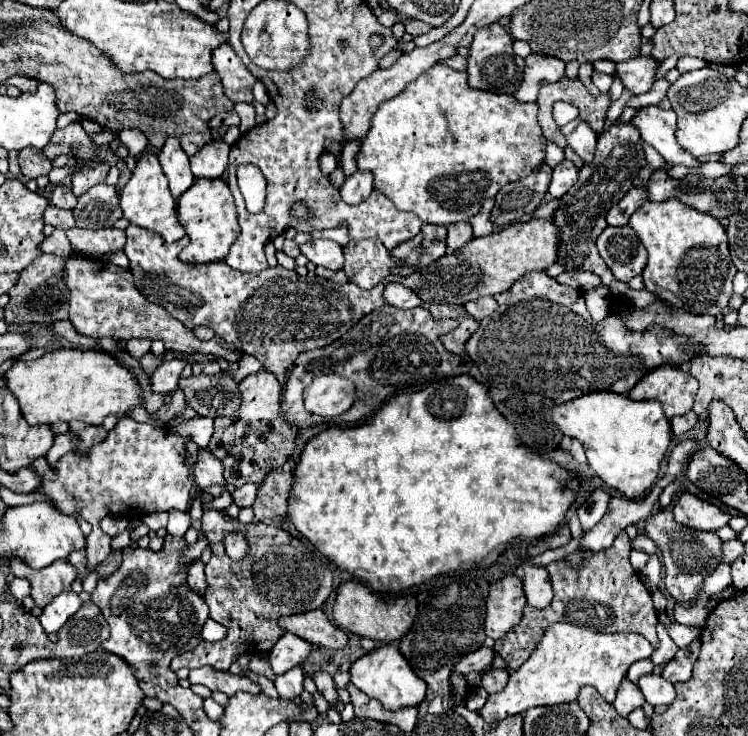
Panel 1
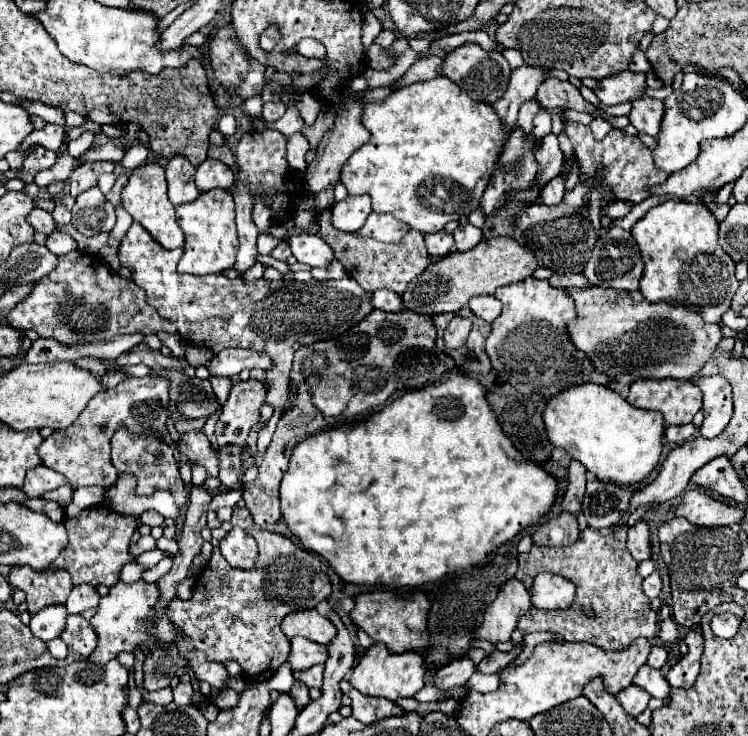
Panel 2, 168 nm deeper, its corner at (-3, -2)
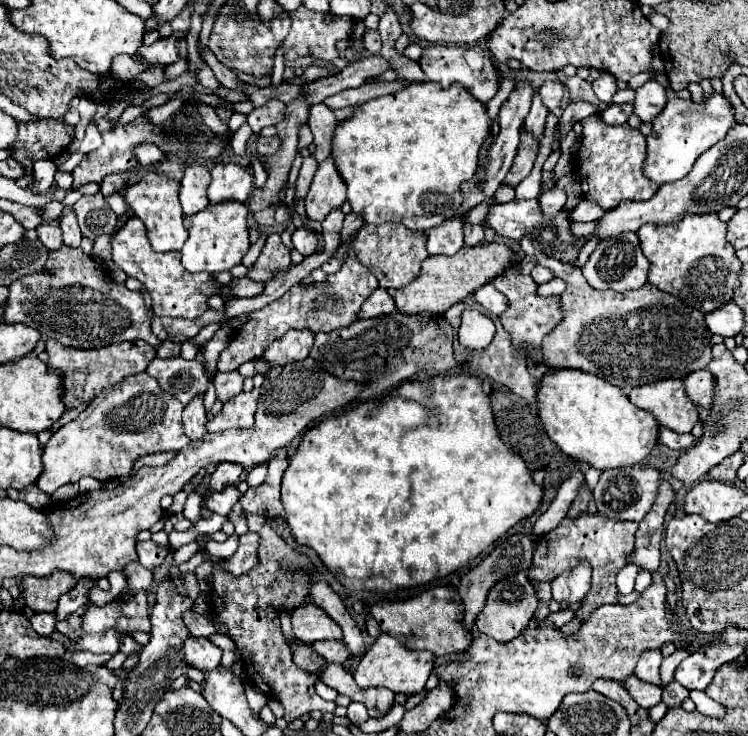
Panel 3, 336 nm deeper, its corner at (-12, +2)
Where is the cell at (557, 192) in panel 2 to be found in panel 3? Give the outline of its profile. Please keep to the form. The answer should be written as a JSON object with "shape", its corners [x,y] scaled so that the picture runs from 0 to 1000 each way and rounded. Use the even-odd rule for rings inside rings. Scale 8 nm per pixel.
{"shape":[[[738,254],[738,257],[733,257],[730,262],[722,265],[725,289],[733,298],[738,298],[754,281],[754,276],[757,276],[757,262],[751,257],[746,257],[746,254]]]}

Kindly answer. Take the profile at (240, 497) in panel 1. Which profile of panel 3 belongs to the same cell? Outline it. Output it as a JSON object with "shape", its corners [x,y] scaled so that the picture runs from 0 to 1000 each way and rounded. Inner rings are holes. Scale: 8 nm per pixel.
{"shape":[[[310,659],[310,662],[305,662],[305,664],[294,667],[294,670],[283,670],[283,673],[273,681],[273,686],[275,686],[283,697],[305,700],[305,697],[307,697],[307,692],[310,692],[310,686],[316,686],[316,683],[318,683],[321,673],[324,673],[324,670],[318,667],[318,662],[316,662],[316,659]]]}

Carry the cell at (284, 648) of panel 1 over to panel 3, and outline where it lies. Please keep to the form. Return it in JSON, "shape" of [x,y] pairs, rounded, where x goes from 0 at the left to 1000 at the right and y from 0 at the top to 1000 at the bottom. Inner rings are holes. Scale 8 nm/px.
{"shape":[[[422,871],[417,882],[439,901],[460,901],[465,895],[465,882],[457,871]]]}

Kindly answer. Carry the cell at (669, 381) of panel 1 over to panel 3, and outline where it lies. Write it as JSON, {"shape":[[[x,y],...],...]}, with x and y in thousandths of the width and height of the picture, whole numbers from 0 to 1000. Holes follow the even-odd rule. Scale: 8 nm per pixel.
{"shape":[[[888,515],[842,531],[842,545],[869,558],[882,577],[904,588],[922,588],[933,572],[933,553],[917,537],[912,515]]]}

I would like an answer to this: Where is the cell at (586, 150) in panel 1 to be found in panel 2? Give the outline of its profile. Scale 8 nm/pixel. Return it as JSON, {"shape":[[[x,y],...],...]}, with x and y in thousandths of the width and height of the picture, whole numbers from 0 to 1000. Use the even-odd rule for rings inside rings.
{"shape":[[[795,159],[787,173],[790,173],[795,189],[806,189],[806,186],[820,175],[820,170],[817,170],[811,162],[806,162],[806,159]]]}

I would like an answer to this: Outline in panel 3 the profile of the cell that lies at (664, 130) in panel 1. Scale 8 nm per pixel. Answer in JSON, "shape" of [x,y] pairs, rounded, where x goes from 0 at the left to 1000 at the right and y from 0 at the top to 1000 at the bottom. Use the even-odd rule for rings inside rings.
{"shape":[[[866,110],[850,121],[848,154],[858,162],[858,167],[872,167],[890,143],[890,121],[877,113]]]}

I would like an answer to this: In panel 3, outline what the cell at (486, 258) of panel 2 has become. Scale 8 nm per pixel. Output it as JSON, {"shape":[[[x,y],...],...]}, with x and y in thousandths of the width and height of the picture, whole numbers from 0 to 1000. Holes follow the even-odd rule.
{"shape":[[[644,330],[626,336],[620,333],[607,349],[575,346],[567,355],[564,371],[551,387],[543,387],[535,395],[524,395],[529,417],[535,425],[596,425],[604,414],[626,406],[639,390],[655,385],[674,365],[687,360],[690,344],[674,330]]]}

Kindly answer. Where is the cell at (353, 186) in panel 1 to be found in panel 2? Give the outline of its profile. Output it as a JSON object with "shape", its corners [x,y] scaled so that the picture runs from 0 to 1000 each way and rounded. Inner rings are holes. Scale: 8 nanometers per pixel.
{"shape":[[[491,265],[464,268],[456,276],[448,276],[443,284],[443,300],[448,311],[461,317],[475,317],[491,300],[496,289],[496,270]]]}

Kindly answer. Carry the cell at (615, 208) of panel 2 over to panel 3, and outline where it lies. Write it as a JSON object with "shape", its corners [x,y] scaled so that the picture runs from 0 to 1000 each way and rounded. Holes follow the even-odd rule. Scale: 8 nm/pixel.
{"shape":[[[778,270],[765,287],[765,300],[773,300],[773,303],[778,303],[778,300],[799,300],[802,295],[807,295],[807,289],[813,289],[813,287],[805,284],[802,279],[797,279],[794,273]]]}

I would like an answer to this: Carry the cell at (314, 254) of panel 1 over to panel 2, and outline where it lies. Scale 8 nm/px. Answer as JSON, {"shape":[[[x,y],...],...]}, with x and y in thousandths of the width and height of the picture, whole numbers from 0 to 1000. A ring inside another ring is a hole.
{"shape":[[[413,314],[386,319],[384,330],[392,341],[392,349],[400,357],[408,357],[416,363],[437,363],[448,352],[445,338],[429,322],[418,319]]]}

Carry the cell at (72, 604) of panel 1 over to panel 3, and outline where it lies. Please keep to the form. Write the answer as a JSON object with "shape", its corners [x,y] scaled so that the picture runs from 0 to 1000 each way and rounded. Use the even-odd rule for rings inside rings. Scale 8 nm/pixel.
{"shape":[[[45,833],[40,846],[48,860],[61,863],[61,865],[75,857],[75,836],[72,833]]]}

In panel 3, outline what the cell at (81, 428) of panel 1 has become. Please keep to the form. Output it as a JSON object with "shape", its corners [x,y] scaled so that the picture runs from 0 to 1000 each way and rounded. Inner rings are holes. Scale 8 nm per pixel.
{"shape":[[[198,507],[174,510],[155,523],[136,529],[120,550],[94,575],[83,577],[61,602],[56,629],[59,640],[48,659],[70,673],[88,656],[102,656],[107,648],[120,645],[131,654],[171,648],[179,626],[190,618],[214,613],[241,613],[254,599],[243,583],[246,550],[227,534],[217,531],[206,512]]]}

